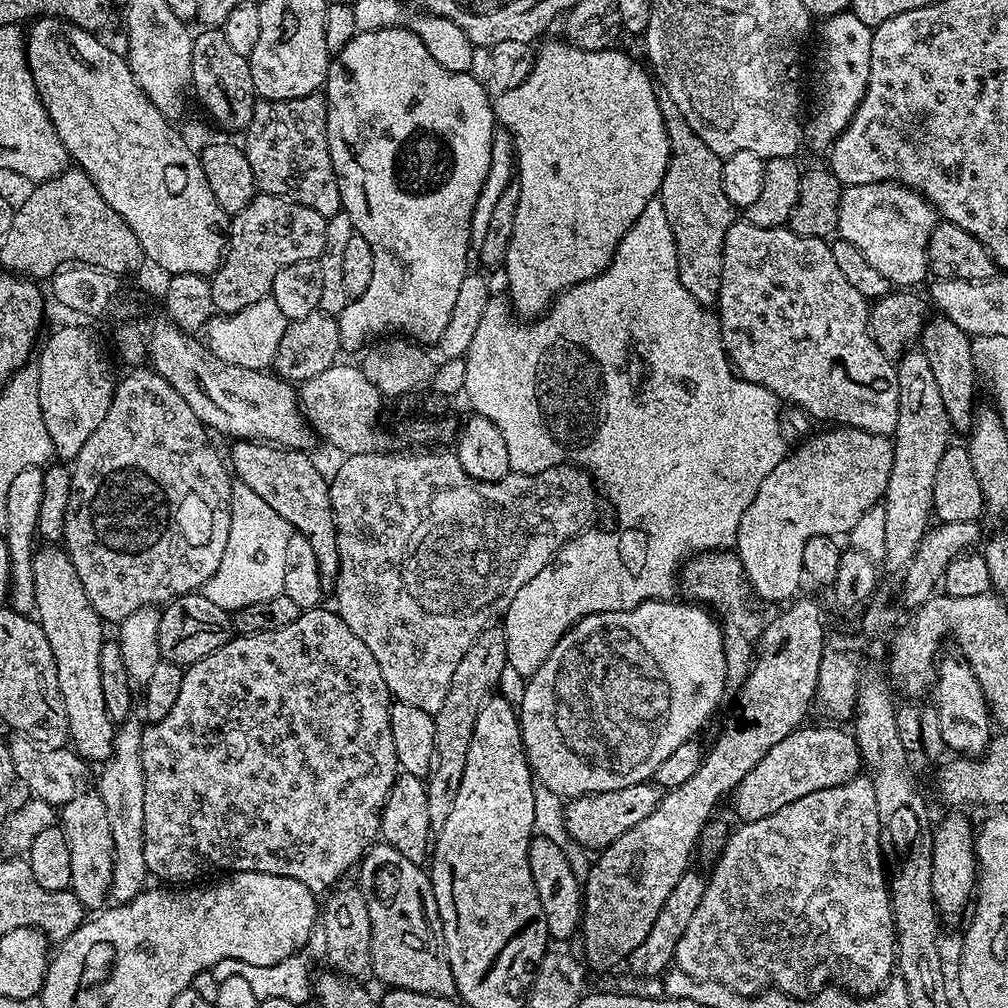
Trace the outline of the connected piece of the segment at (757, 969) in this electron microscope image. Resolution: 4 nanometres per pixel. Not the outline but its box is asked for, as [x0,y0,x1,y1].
[675,774,897,998]

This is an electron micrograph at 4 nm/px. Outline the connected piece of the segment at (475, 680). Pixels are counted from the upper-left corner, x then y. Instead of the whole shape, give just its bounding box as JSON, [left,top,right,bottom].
[427,626,508,827]

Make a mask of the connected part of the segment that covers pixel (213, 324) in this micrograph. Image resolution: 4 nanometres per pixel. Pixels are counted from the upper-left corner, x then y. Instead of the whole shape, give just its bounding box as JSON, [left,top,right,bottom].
[206,295,289,370]

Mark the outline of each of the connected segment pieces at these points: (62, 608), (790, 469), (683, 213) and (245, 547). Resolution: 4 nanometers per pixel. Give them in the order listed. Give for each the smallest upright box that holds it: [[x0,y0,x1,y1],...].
[[32,546,117,762],[734,426,894,602],[658,91,734,306],[202,482,293,613]]

